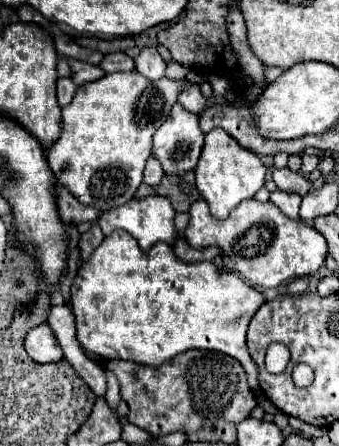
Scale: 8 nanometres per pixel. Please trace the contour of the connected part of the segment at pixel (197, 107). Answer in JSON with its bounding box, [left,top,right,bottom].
[177,83,207,113]

